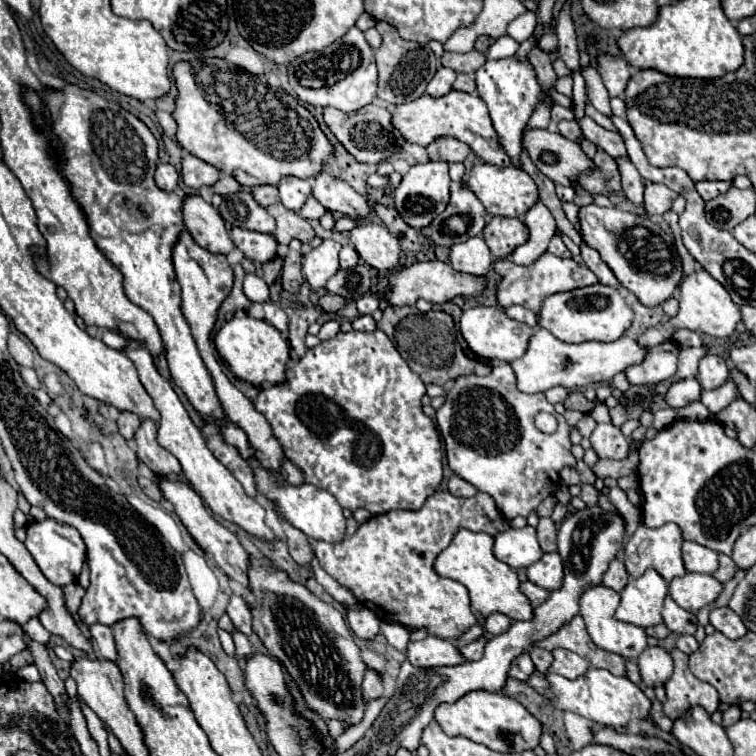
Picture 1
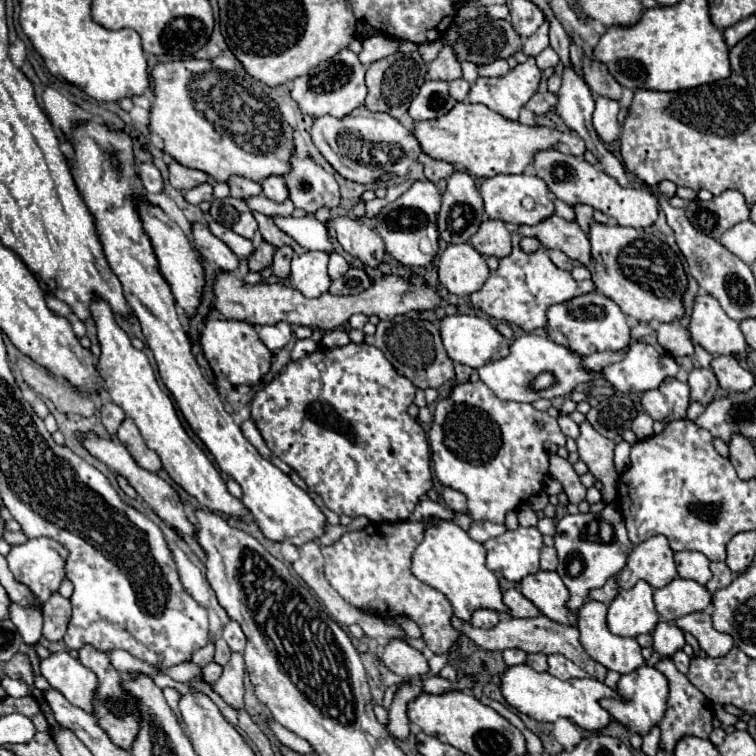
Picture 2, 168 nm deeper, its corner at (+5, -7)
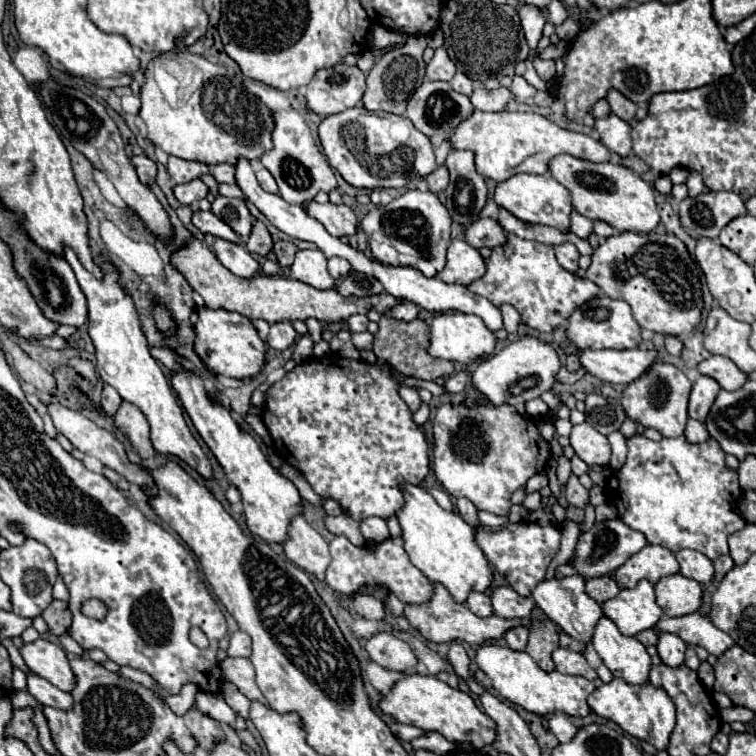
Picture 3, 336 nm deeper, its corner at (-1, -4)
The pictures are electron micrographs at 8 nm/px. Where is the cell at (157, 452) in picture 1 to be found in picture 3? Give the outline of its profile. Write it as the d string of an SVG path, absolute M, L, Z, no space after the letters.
M124 401L118 413L114 415L114 425L118 433L122 433L130 441L130 445L134 445L134 451L142 459L156 457L156 451L150 445L150 425L136 405Z

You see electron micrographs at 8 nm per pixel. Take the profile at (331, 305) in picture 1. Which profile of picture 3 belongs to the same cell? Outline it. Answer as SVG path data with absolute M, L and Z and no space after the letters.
M190 239L190 243L176 251L172 255L172 265L184 273L188 283L196 293L200 293L206 301L206 307L210 309L224 309L224 311L238 311L240 315L248 319L264 319L268 323L280 323L280 321L296 321L296 319L318 319L326 323L338 323L346 321L356 313L368 313L370 309L376 309L378 313L390 313L392 307L400 305L402 299L390 297L390 293L380 293L374 297L342 297L336 289L314 289L302 281L286 279L278 275L256 275L250 279L238 277L230 273L212 253L210 247L200 245L198 239Z

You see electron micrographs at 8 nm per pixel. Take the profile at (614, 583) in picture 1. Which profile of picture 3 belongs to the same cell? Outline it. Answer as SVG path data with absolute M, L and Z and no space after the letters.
M604 575L598 579L590 579L586 581L586 593L596 601L596 603L604 603L608 599L614 599L620 593L620 587L616 585L612 575Z

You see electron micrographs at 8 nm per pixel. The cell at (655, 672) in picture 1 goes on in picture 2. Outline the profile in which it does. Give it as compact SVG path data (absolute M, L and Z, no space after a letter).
M640 666L636 672L624 674L616 688L620 698L602 698L600 706L612 716L612 720L624 724L630 732L646 736L654 726L660 724L666 712L666 698L668 698L668 680L652 666Z

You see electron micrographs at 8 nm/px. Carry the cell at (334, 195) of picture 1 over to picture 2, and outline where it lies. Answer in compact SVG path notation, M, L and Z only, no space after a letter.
M298 154L290 156L290 172L284 174L284 182L290 192L290 200L296 208L306 212L316 212L318 208L336 208L340 202L340 190L332 174L328 174L320 164L310 156L300 158Z

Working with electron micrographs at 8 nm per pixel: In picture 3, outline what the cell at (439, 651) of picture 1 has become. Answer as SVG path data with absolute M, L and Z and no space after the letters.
M376 633L372 639L366 641L364 647L370 659L384 669L410 673L418 665L418 657L412 653L410 645L400 641L392 633Z

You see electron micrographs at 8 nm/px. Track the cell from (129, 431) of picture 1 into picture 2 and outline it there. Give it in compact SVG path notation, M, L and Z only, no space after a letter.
M104 402L100 408L100 418L104 428L108 430L108 434L114 438L116 436L116 428L120 426L120 420L124 420L124 410L120 406L116 406L114 402Z

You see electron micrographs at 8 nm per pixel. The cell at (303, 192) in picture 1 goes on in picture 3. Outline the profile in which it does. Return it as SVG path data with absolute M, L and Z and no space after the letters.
M252 161L252 169L254 169L254 173L256 173L256 177L258 177L258 181L260 181L260 185L262 185L264 191L278 193L278 185L276 185L272 173L260 161Z

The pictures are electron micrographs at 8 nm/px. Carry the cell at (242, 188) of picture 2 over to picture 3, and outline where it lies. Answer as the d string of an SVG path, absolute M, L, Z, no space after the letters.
M228 163L214 165L214 167L212 167L212 175L214 175L220 183L234 185L234 165L228 165Z

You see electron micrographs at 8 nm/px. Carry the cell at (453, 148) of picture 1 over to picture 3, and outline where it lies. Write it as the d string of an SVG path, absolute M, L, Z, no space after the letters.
M442 165L442 167L438 167L434 173L430 173L430 175L426 177L430 191L434 191L434 193L444 191L446 185L448 185L448 177L450 177L450 173L448 173L446 165Z

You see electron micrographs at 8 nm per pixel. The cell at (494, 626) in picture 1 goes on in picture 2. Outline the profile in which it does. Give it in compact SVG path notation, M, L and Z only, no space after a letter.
M480 608L472 612L472 624L476 624L476 628L492 628L500 622L500 614L496 610L488 610L488 608Z

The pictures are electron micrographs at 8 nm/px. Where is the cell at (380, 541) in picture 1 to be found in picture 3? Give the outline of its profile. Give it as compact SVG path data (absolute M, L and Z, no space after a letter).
M338 535L330 543L332 563L326 571L326 583L346 595L358 593L360 587L382 587L394 593L406 605L424 605L434 595L434 585L412 563L402 549L402 537L388 537L380 543L366 543L362 547L352 545L346 537Z

